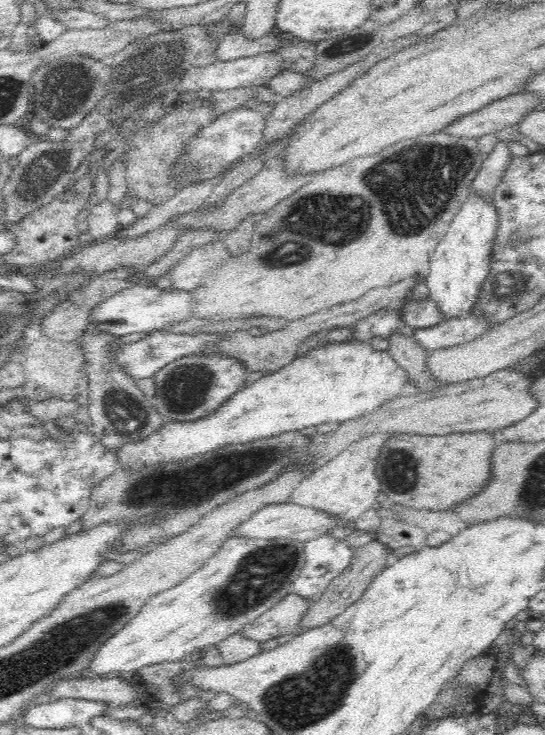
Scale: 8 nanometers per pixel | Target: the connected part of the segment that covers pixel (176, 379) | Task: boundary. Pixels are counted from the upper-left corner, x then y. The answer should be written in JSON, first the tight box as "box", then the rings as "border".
{"box":[152,354,250,422],"border":[[[194,354],[180,358],[164,366],[153,376],[156,393],[152,398],[153,410],[160,413],[165,422],[190,422],[214,414],[234,393],[244,387],[250,372],[234,357]]]}

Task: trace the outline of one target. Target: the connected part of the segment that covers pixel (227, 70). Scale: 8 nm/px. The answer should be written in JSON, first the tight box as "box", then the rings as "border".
{"box":[177,52,282,94],"border":[[[263,52],[254,56],[237,58],[236,60],[217,60],[206,66],[192,66],[192,68],[188,68],[177,87],[177,91],[179,93],[211,91],[214,94],[216,91],[264,86],[276,74],[279,74],[280,68],[282,68],[282,57],[272,52]]]}

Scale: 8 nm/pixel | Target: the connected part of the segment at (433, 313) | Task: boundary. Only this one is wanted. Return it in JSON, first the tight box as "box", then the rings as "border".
{"box":[400,296,448,329],"border":[[[426,296],[424,300],[410,300],[400,310],[400,327],[411,326],[414,329],[426,328],[448,318],[439,312],[437,304]]]}

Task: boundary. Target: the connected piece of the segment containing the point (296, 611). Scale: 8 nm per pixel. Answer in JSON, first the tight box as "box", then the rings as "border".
{"box":[239,592,314,643],"border":[[[291,592],[276,606],[246,624],[239,634],[258,643],[285,635],[300,635],[306,631],[300,627],[300,622],[314,601]]]}

